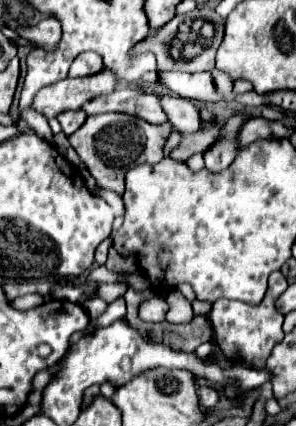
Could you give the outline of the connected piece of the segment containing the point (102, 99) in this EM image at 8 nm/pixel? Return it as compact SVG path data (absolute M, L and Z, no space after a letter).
M119 82L115 92L95 96L87 104L83 104L87 114L103 114L103 112L123 112L131 116L139 116L151 124L167 122L167 114L159 104L157 92L145 92L139 84Z

